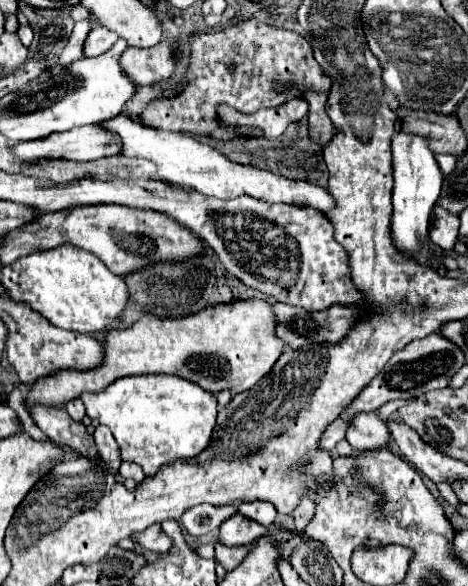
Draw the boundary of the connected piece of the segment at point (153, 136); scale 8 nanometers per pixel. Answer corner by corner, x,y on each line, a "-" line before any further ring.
118,114
114,120
102,122
102,126
120,134
124,156
152,160
158,166
158,178
168,180
170,184
194,188
206,196
214,196
214,198
222,198
222,200
230,200
230,198
248,194
248,196
254,196
254,198
266,200
266,202
286,200
292,204
310,204
322,212
330,212
334,208
334,198
330,196
330,192
326,188
322,188
314,182
288,180
284,176
278,176
270,170
260,170
256,166
234,164
228,158
224,158
218,150
214,150
212,146
192,140
192,136
188,136
188,134
148,128
148,126
142,126
134,120
130,120
124,114

